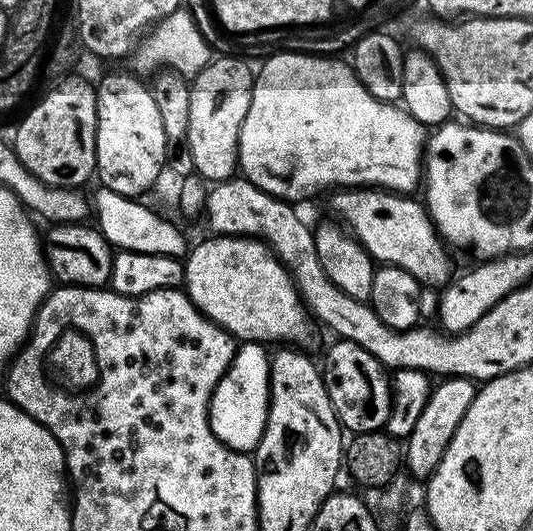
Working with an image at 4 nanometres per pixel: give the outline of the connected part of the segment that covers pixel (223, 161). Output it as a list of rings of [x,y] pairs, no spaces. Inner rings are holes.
[[[215,56],[193,78],[190,86],[190,106],[188,107],[188,147],[192,151],[195,174],[206,183],[217,183],[233,178],[238,168],[238,136],[252,103],[255,74],[238,57]]]

